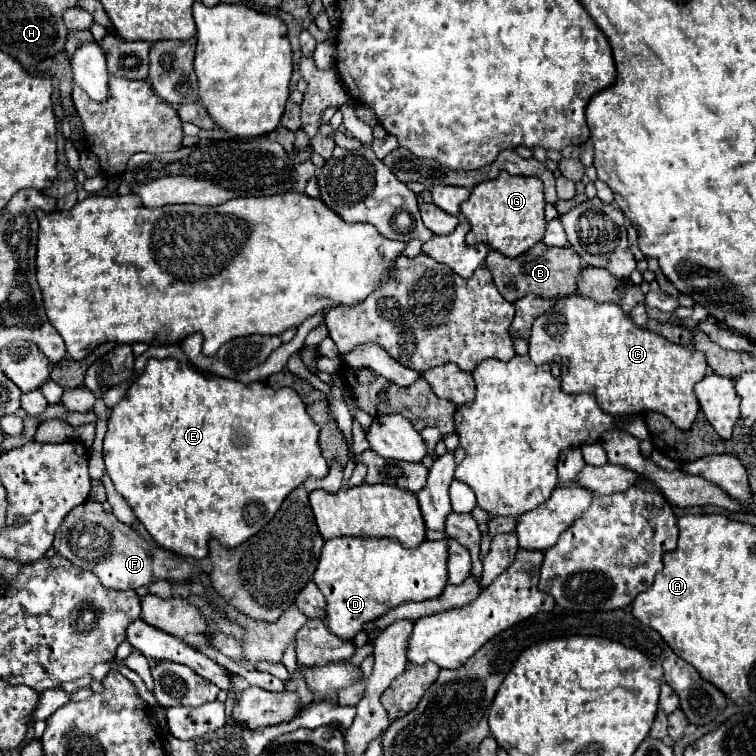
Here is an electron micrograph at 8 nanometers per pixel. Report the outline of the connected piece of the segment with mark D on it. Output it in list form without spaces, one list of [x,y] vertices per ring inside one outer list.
[[[336,538],[324,542],[318,568],[314,572],[314,584],[326,598],[326,624],[332,634],[342,640],[354,640],[354,636],[368,624],[382,618],[392,608],[406,602],[422,602],[440,596],[448,584],[446,574],[446,542],[428,542],[424,540],[416,550],[400,548],[396,540],[354,540],[354,538]]]

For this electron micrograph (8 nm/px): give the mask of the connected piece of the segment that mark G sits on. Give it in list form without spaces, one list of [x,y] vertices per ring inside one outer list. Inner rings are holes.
[[[500,172],[494,180],[484,180],[472,188],[472,194],[466,202],[462,202],[460,212],[468,218],[472,232],[466,236],[468,245],[484,242],[492,246],[492,250],[502,252],[508,258],[516,258],[542,240],[546,230],[544,220],[544,192],[542,180],[534,176],[512,176],[508,172]]]

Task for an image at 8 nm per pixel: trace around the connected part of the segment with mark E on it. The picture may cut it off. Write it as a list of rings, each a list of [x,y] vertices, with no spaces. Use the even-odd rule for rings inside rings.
[[[152,358],[148,360],[144,374],[128,388],[126,396],[112,408],[112,414],[108,420],[108,432],[104,438],[104,462],[106,462],[106,472],[112,478],[116,490],[130,504],[136,518],[142,522],[142,526],[148,530],[154,542],[174,554],[202,560],[208,554],[206,546],[210,538],[216,538],[224,548],[234,548],[236,544],[242,544],[244,540],[260,532],[272,520],[274,512],[280,508],[284,498],[296,486],[300,486],[310,476],[322,478],[328,474],[328,462],[322,458],[320,446],[318,446],[318,432],[320,428],[310,420],[310,416],[306,414],[304,402],[292,388],[274,390],[264,382],[244,384],[236,380],[224,380],[218,376],[206,376],[198,372],[194,366],[190,366],[188,362],[180,362],[176,358],[164,358],[164,360]]]

